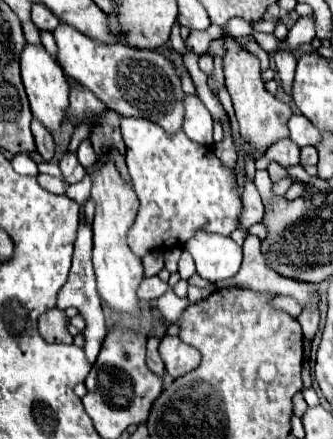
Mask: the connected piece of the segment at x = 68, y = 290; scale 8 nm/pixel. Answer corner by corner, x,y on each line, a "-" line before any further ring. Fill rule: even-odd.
85,217
79,221
79,229
77,229
77,239
75,239
75,253
73,253
73,265
69,271
69,279
63,285
63,289
59,291
59,299
57,299
57,309
65,309
65,307
75,307
79,309
81,317
85,319
87,327
85,327
85,355
91,363
95,363
99,351
101,351
101,343
107,337
107,327
105,327
105,319
103,319
103,309
101,309
101,299
95,291
95,275
93,275
92,264
93,249
93,231
92,226

